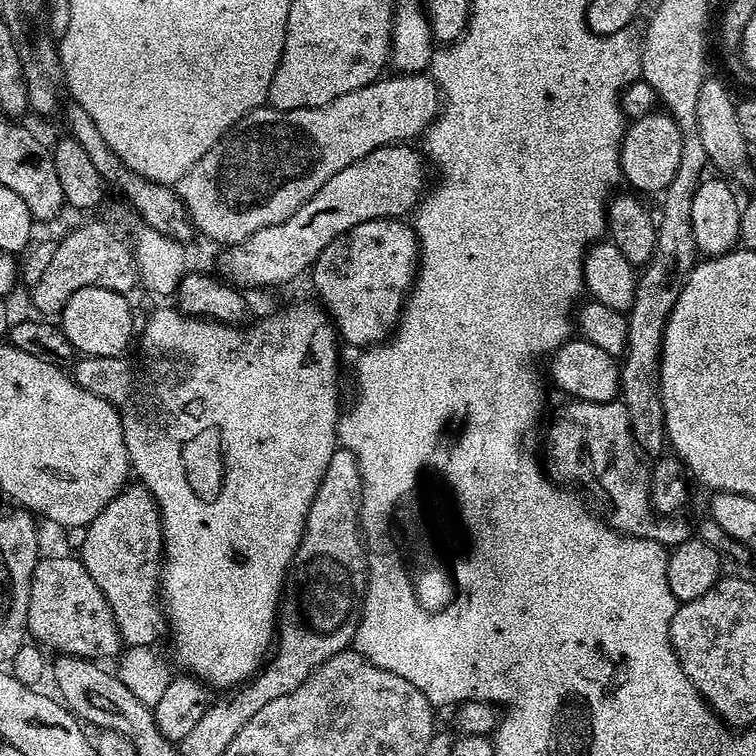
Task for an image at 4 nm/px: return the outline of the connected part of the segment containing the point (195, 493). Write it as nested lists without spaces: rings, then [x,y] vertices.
[[[319,303],[313,304],[292,304],[285,312],[276,312],[273,316],[264,316],[260,324],[248,324],[237,326],[236,324],[222,324],[218,320],[209,320],[203,316],[189,316],[186,312],[181,312],[179,307],[160,308],[144,324],[144,333],[139,333],[138,344],[140,340],[140,357],[136,361],[128,360],[129,358],[109,358],[107,356],[84,356],[77,359],[74,364],[74,379],[78,386],[90,390],[94,394],[104,397],[116,407],[120,413],[122,430],[124,431],[124,441],[128,451],[128,463],[135,479],[150,490],[150,494],[156,499],[156,505],[160,511],[160,529],[164,531],[164,554],[162,557],[162,571],[160,574],[159,591],[162,593],[162,611],[166,617],[167,623],[172,628],[172,656],[176,659],[177,669],[191,674],[197,680],[203,682],[209,689],[224,688],[220,690],[232,690],[237,686],[251,681],[252,677],[260,671],[269,655],[270,649],[274,644],[276,634],[276,613],[280,607],[280,593],[284,587],[284,580],[288,577],[288,570],[292,567],[292,560],[296,557],[298,546],[302,542],[302,534],[306,526],[306,514],[310,512],[311,503],[315,494],[318,493],[319,483],[322,482],[323,475],[326,474],[326,468],[338,449],[338,437],[336,434],[336,425],[340,423],[342,415],[342,404],[340,408],[340,348],[338,343],[338,333],[330,323],[330,317]]]

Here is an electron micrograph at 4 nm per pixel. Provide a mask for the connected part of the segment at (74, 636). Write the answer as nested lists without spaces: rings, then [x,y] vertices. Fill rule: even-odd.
[[[75,555],[47,556],[37,560],[34,566],[27,635],[37,645],[53,648],[56,654],[82,656],[93,662],[104,662],[107,656],[119,657],[120,631],[98,582],[90,578],[90,570]]]

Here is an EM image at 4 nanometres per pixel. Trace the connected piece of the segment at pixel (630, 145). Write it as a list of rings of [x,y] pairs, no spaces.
[[[654,110],[648,116],[631,121],[624,129],[624,141],[620,143],[620,170],[623,179],[629,180],[640,192],[663,193],[678,171],[681,153],[682,136],[678,126],[671,116]]]

